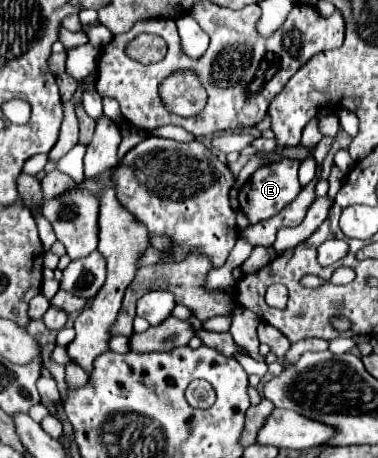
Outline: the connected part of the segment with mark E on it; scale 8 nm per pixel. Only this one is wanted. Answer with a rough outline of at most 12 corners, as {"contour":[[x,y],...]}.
{"contour":[[298,159],[258,169],[238,193],[250,225],[302,191]]}

